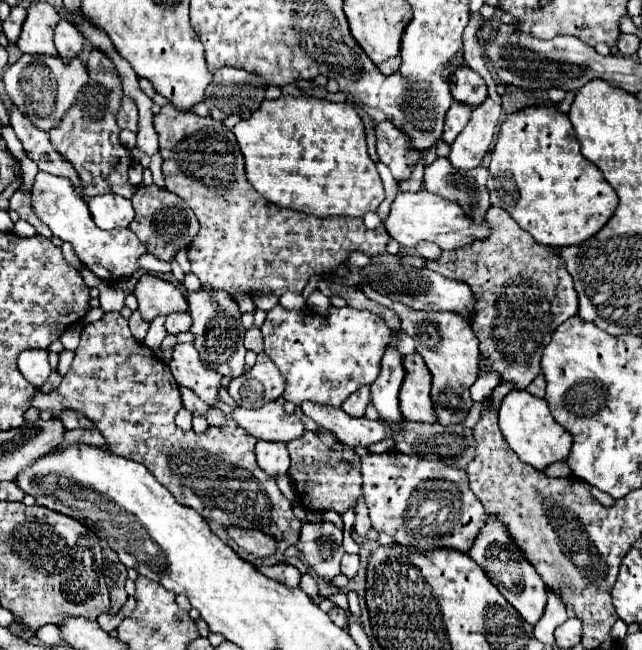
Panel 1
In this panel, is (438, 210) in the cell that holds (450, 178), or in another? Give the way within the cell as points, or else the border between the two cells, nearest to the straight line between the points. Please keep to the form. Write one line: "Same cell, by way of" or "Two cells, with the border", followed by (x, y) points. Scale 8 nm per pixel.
Two cells, with the border (422, 189), (434, 193), (438, 197), (443, 197), (443, 200), (457, 203), (458, 207), (463, 209), (463, 214), (472, 221), (478, 223), (486, 221)

